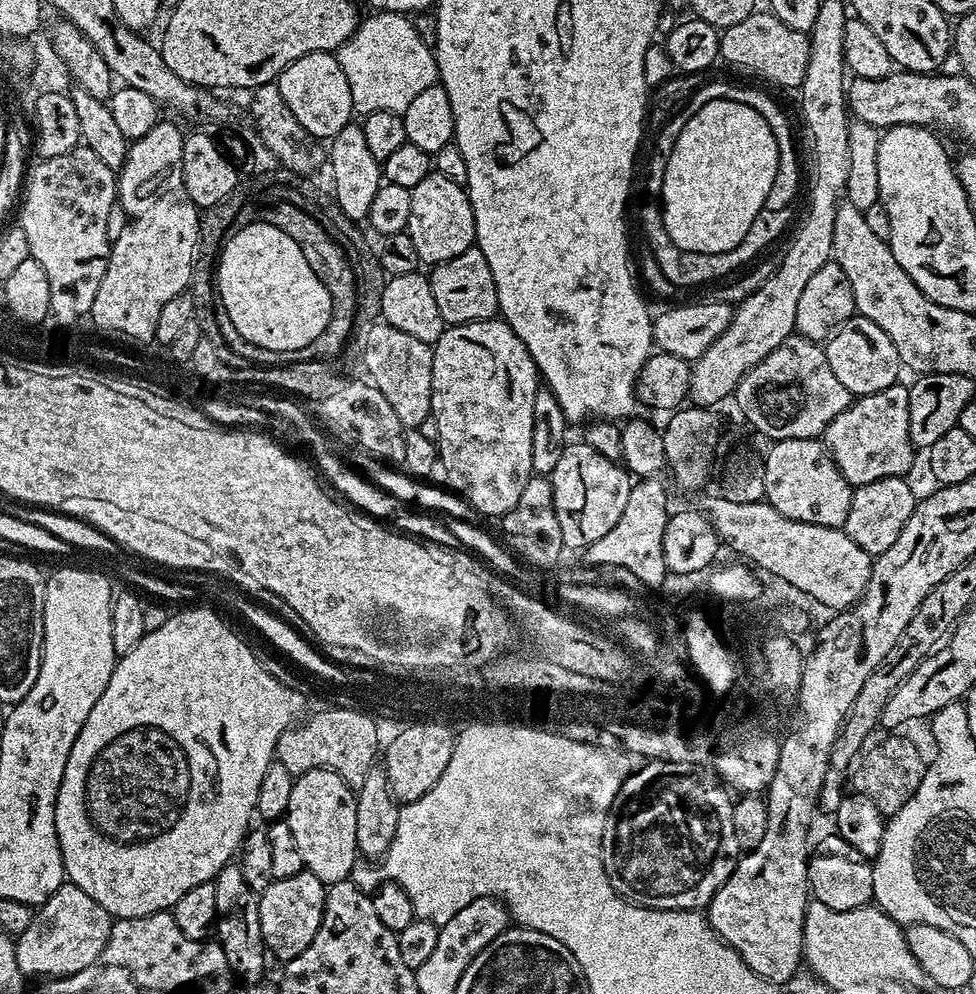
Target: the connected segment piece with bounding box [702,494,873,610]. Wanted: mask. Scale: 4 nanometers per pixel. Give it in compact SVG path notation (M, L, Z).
M728 494L710 497L702 505L702 511L712 521L721 541L727 547L729 544L738 555L745 556L740 558L761 573L769 572L785 580L790 587L805 592L810 599L832 608L828 610L851 608L858 603L870 582L873 557L841 529L794 522L794 518L778 514L778 510L764 500L734 502Z

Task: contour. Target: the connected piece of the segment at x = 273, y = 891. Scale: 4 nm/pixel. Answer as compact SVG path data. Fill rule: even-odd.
M306 870L293 874L290 878L273 880L270 886L266 886L266 890L259 893L258 906L258 918L262 918L265 949L271 955L273 952L280 962L298 958L298 954L302 954L302 950L306 950L306 946L314 942L314 934L318 934L327 893L326 885Z

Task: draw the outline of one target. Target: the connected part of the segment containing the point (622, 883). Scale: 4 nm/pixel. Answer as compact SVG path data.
M670 761L648 762L643 766L626 778L608 811L600 847L606 874L619 896L644 908L707 909L742 855L738 838L734 838L733 797L728 797L729 789L707 767Z

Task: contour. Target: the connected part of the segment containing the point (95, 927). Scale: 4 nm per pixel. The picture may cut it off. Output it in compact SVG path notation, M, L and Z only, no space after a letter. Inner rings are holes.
M65 882L45 904L35 909L30 927L15 937L18 970L25 978L59 978L78 974L78 970L86 970L86 966L102 954L113 923L113 916L102 910L86 890L78 890L78 886Z

